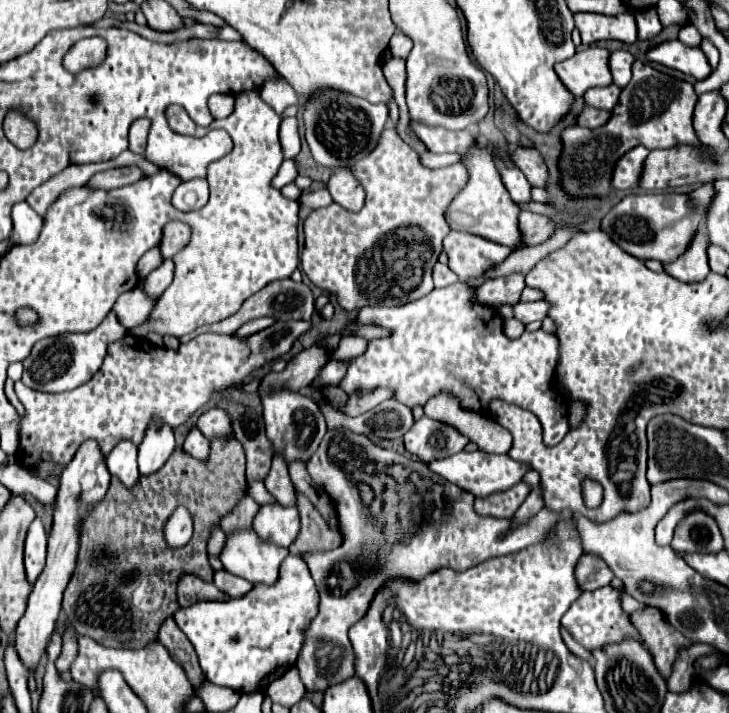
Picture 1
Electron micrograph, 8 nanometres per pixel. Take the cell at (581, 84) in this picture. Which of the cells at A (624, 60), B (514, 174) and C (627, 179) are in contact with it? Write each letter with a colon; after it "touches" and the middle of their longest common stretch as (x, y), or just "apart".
A: touches (609, 68)
B: apart
C: apart

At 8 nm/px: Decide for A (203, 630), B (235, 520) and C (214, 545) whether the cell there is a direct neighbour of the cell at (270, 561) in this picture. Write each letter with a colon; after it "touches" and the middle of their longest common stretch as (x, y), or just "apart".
A: touches (279, 575)
B: touches (238, 530)
C: touches (223, 546)

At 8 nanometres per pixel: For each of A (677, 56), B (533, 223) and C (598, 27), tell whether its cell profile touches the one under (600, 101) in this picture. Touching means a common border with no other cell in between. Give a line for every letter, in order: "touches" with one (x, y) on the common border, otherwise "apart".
A: apart
B: apart
C: apart

